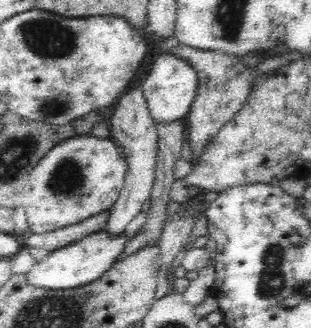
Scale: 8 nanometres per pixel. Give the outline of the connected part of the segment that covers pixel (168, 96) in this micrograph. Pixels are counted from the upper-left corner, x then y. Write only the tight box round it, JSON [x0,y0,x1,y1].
[141,55,198,124]

